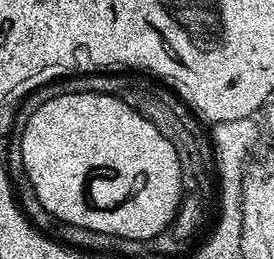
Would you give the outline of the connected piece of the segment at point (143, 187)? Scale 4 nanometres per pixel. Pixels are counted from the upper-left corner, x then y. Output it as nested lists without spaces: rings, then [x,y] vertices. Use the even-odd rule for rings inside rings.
[[[57,92],[55,96],[49,101],[42,102],[29,115],[28,122],[25,123],[24,130],[20,133],[20,161],[24,164],[24,173],[28,176],[27,184],[34,191],[34,195],[38,195],[42,207],[46,207],[46,211],[50,211],[50,215],[54,215],[59,221],[64,221],[68,225],[90,231],[106,231],[106,235],[125,237],[131,241],[151,242],[152,238],[158,236],[174,220],[176,208],[180,205],[180,164],[170,139],[166,139],[166,135],[162,135],[162,131],[158,131],[158,127],[154,127],[154,123],[145,119],[135,104],[127,105],[122,99],[123,96],[111,93],[66,95],[62,92]]]

